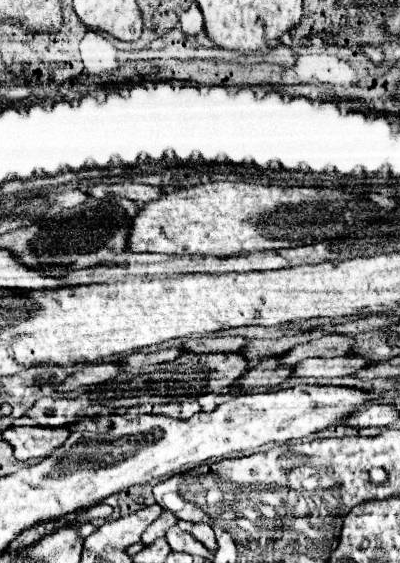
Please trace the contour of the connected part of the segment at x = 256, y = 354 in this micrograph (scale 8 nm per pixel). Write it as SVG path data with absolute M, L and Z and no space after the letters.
M286 337L284 339L276 339L276 341L266 341L266 339L252 339L248 341L240 353L244 355L244 359L248 361L250 367L256 367L262 359L268 359L270 357L276 357L276 355L282 355L286 353Z

